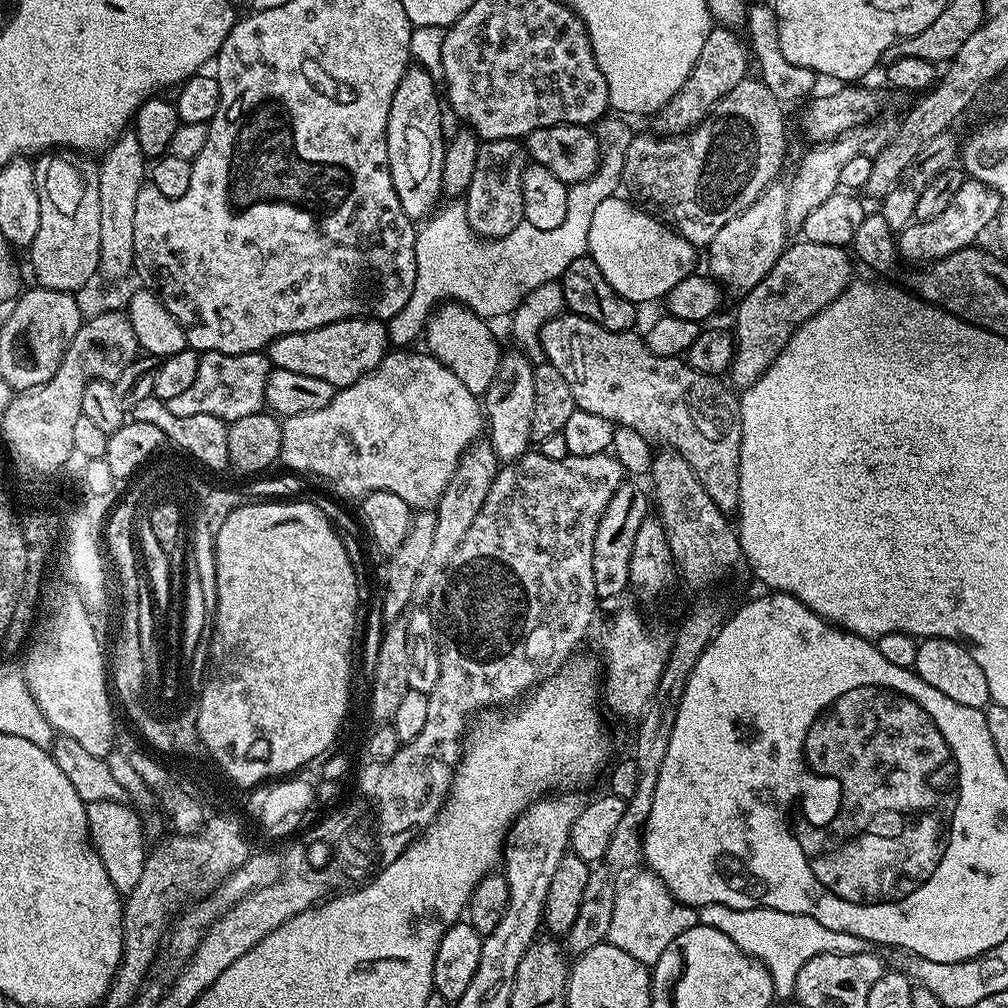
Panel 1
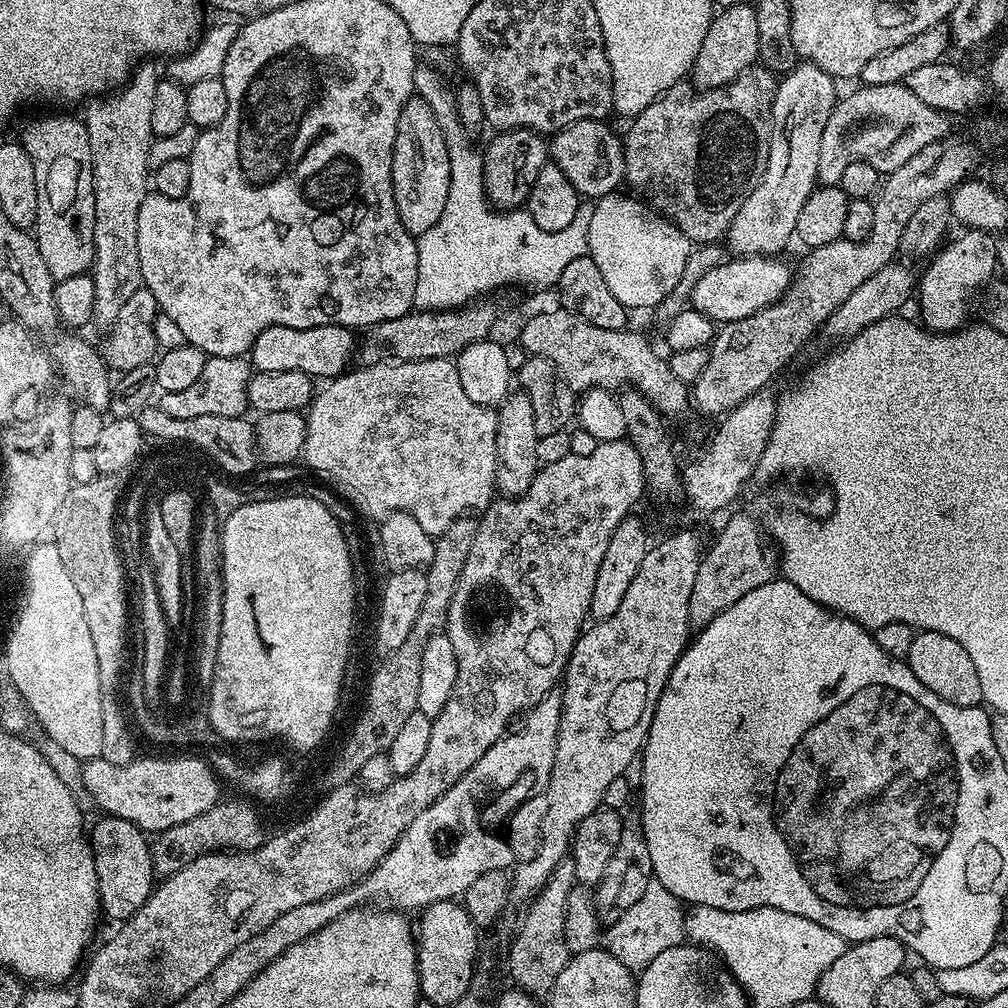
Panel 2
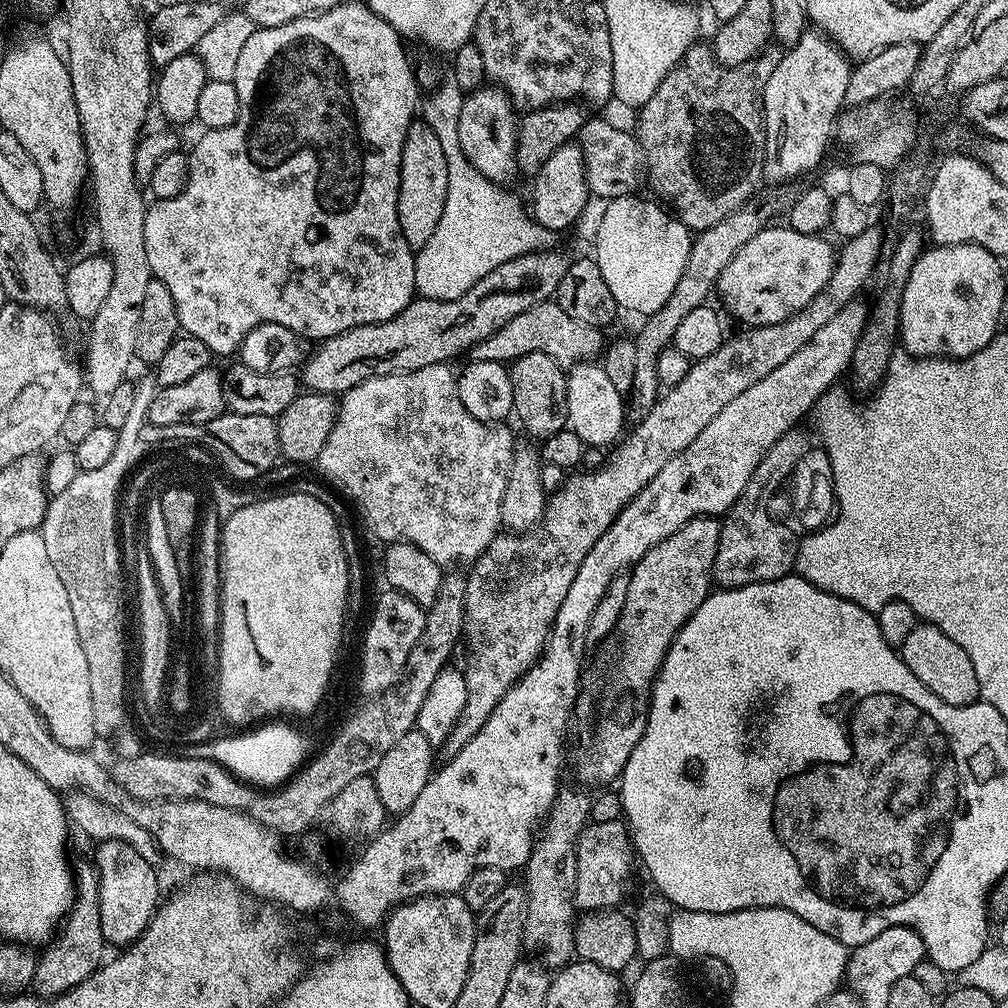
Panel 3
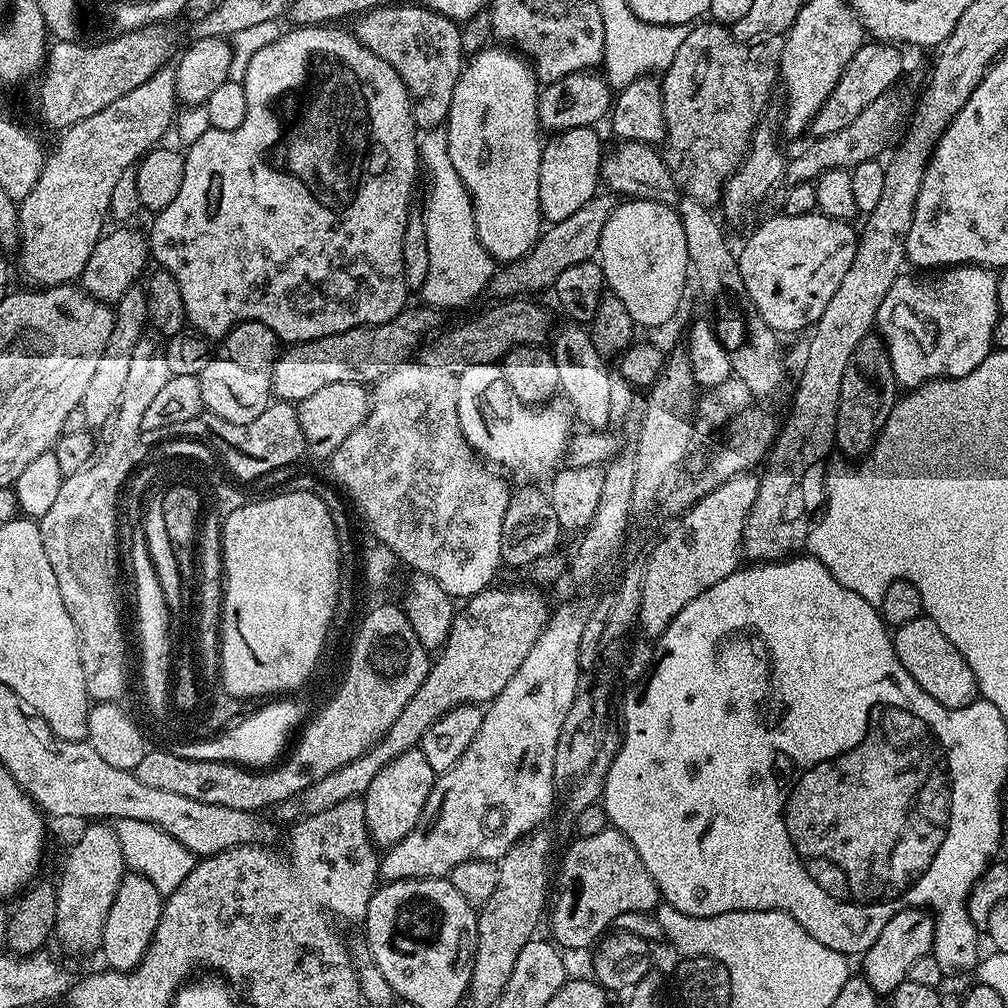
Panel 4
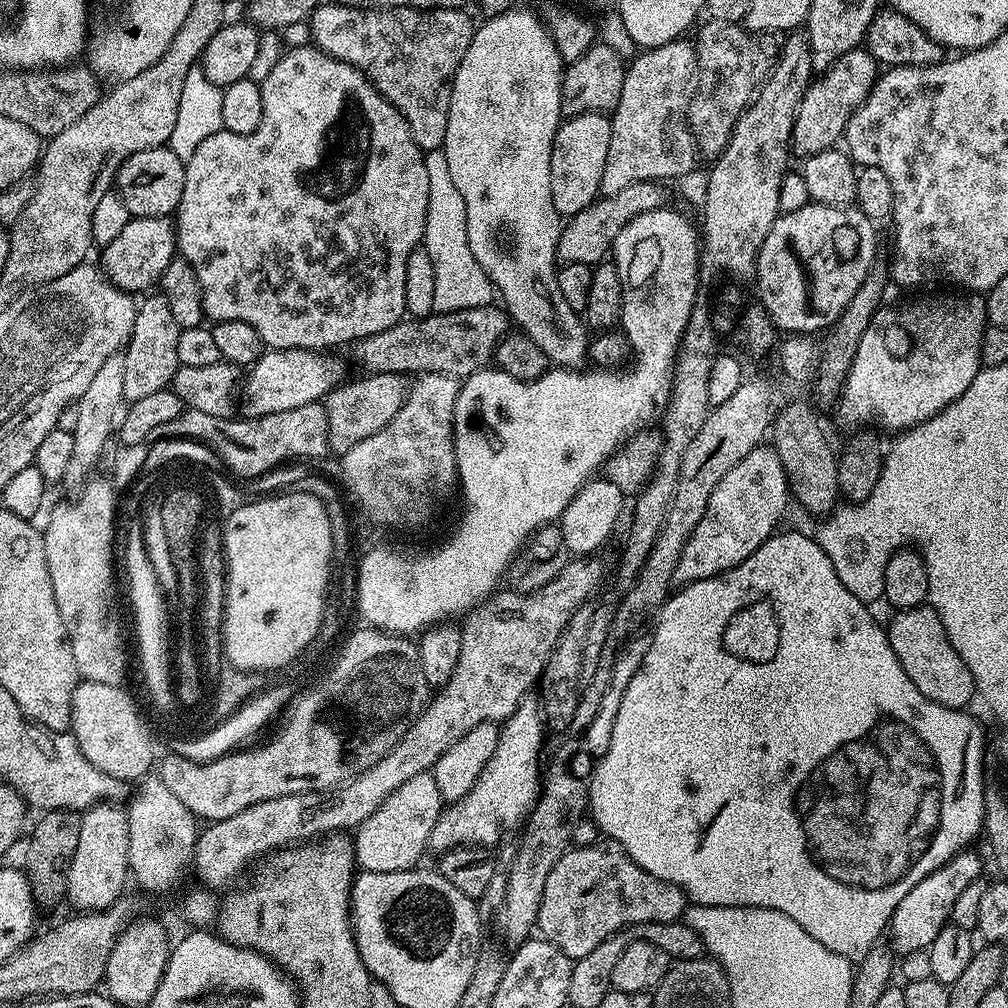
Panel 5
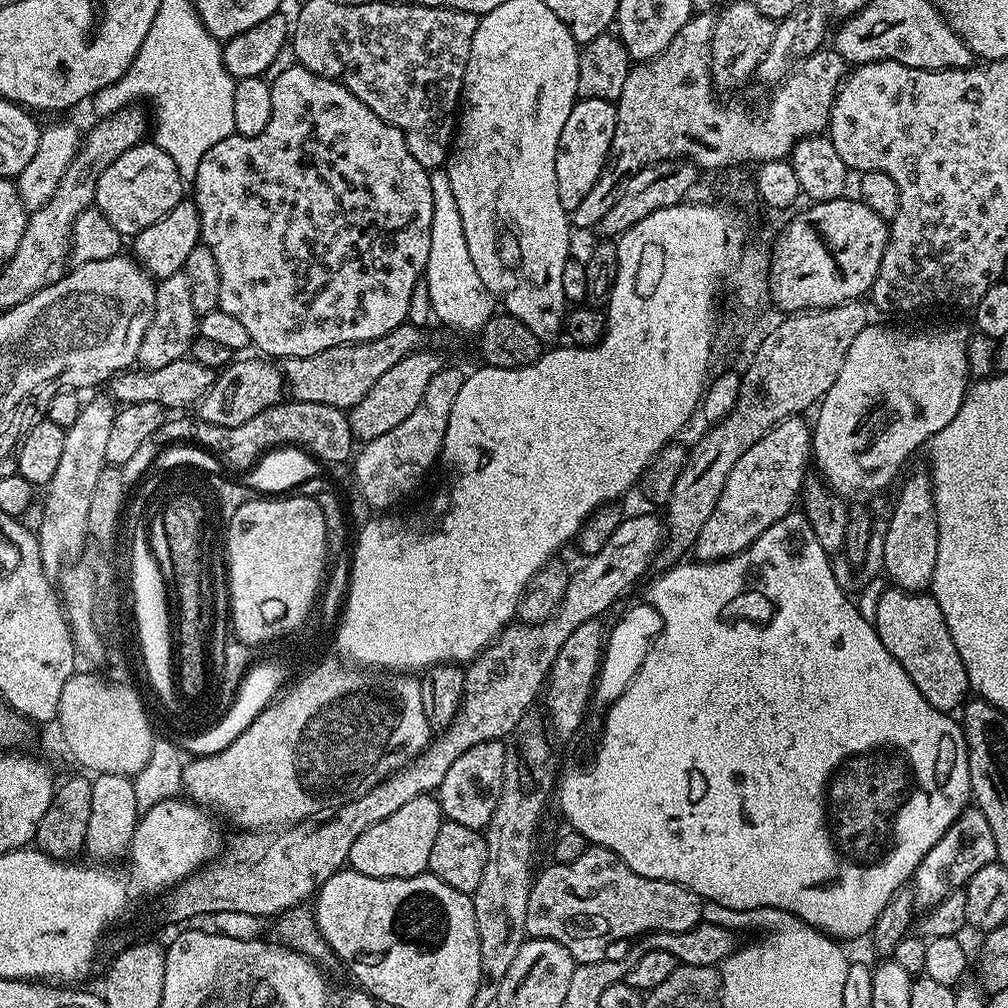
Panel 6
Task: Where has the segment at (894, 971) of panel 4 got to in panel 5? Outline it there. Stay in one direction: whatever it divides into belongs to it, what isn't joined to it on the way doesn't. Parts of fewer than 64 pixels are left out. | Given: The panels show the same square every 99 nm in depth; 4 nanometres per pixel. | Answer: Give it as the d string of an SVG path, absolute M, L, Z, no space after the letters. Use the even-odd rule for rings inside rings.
M972 851L959 852L957 856L950 858L947 864L935 868L929 876L922 878L922 882L918 882L918 886L914 886L914 890L910 890L910 894L906 894L906 898L902 898L902 902L898 902L890 925L890 947L893 953L905 956L914 950L931 949L941 930L949 927L952 907L958 894L962 894L962 890L966 890L970 882L981 879L982 876L980 871L984 864L980 861L979 854Z

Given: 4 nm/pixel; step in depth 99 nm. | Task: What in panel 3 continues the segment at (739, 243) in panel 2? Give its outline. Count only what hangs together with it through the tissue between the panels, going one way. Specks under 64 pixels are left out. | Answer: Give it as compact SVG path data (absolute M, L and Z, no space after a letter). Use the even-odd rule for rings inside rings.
M805 30L798 38L796 45L789 47L777 59L774 74L766 82L764 91L764 133L766 146L764 147L764 175L765 181L776 186L784 186L788 180L796 180L807 172L815 170L823 160L824 151L828 148L828 139L834 136L836 121L845 107L846 82L850 82L853 65L849 57L845 56L823 32L819 30Z

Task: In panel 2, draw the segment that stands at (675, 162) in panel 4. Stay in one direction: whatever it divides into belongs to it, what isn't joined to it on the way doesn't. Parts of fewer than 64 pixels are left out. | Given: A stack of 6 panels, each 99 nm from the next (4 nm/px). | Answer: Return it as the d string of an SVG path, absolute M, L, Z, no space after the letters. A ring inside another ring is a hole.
M753 66L738 74L734 82L721 88L706 88L692 93L684 92L685 85L679 83L663 92L629 123L632 125L628 133L623 133L627 187L632 187L629 189L643 203L671 220L689 242L702 245L719 241L727 233L734 214L738 214L742 202L750 198L754 186L758 186L766 170L776 86L771 69Z

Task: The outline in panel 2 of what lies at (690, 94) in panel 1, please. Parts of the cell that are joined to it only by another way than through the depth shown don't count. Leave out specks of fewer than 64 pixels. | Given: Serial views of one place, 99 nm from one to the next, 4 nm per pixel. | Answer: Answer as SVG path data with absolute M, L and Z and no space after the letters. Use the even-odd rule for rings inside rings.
M737 2L728 8L720 8L713 15L710 22L710 30L706 30L706 38L702 38L702 47L698 50L698 58L692 64L690 80L693 80L697 84L695 87L700 90L721 88L730 82L734 82L734 78L738 78L738 74L742 74L748 68L753 67L759 59L758 27L755 7L751 3L743 4L743 2Z

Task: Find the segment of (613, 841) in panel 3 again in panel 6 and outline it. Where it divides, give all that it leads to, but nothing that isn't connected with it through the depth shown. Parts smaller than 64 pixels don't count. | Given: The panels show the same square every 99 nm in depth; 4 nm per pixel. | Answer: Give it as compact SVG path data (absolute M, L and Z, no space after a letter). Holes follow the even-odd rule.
M590 846L579 858L574 858L574 862L552 862L549 865L541 876L539 873L533 879L526 906L526 930L529 937L553 940L566 946L577 964L599 965L598 962L607 954L608 947L619 940L628 940L631 936L642 935L643 932L651 934L690 930L704 920L705 901L698 894L669 880L646 878L630 870L630 866L626 866L626 862L618 858L618 854L605 848Z

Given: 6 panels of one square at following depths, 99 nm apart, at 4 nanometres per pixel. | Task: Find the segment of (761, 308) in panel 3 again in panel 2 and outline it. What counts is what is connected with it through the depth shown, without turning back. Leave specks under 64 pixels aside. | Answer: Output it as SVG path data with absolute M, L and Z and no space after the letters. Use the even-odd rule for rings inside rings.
M736 256L725 259L718 266L706 270L698 282L694 282L690 307L706 314L717 325L729 324L738 318L753 316L758 310L778 302L791 286L793 269L788 269L784 258L776 256Z

